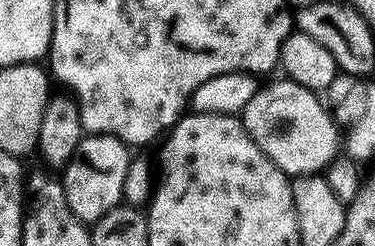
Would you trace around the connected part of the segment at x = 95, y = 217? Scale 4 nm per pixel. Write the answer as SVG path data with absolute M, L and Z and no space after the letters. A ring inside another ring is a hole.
M88 134L81 140L78 150L74 150L70 162L62 170L66 202L72 213L85 226L98 223L110 210L121 207L124 200L126 170L130 163L128 152L129 145L118 138Z

